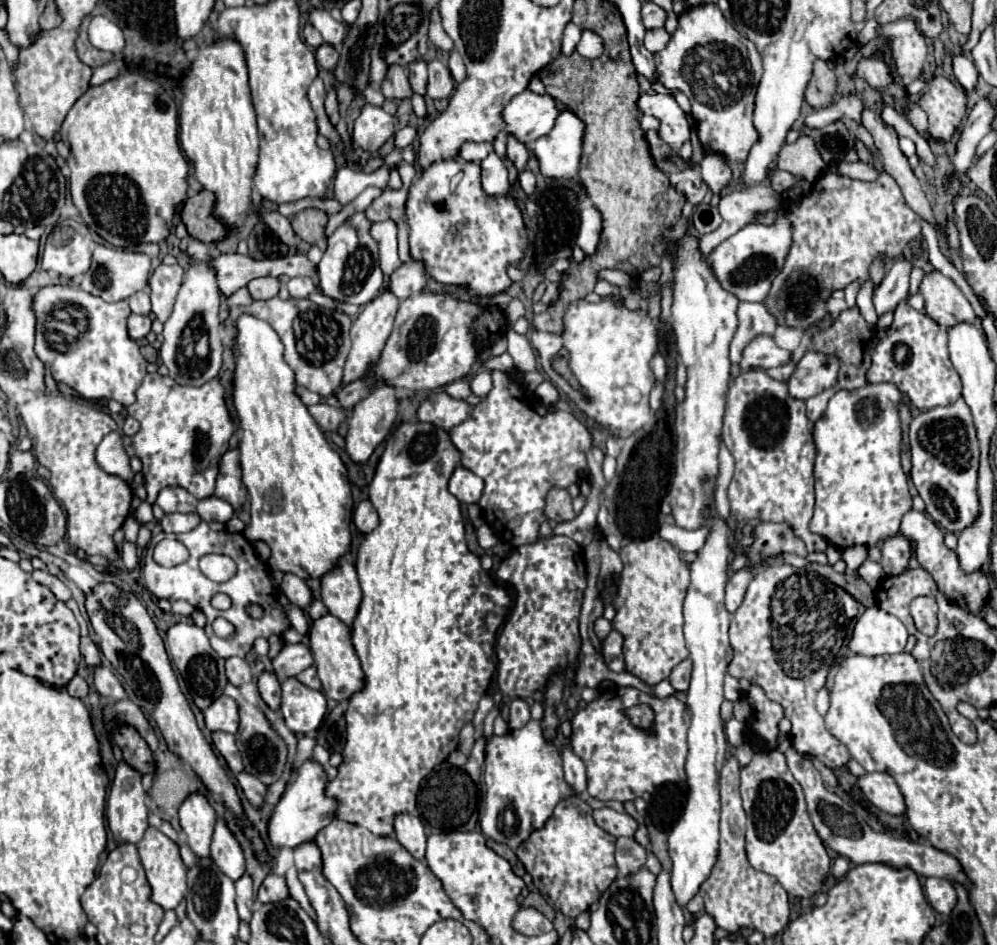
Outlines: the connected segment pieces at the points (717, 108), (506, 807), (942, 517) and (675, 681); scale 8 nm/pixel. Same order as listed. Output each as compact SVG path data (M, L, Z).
M699 5L699 7L687 9L679 17L673 39L667 43L663 51L655 53L655 61L661 73L661 83L667 89L679 89L689 97L691 115L697 123L697 135L705 153L719 153L729 163L745 161L749 155L749 149L759 141L759 133L753 125L755 93L757 93L759 77L763 73L761 55L757 47L727 23L727 19L723 17L717 5Z
M531 719L525 727L511 729L509 733L505 733L501 737L493 735L487 741L484 783L487 789L484 799L485 809L479 820L481 831L491 839L509 845L511 849L517 849L517 845L521 845L521 841L525 841L525 837L529 837L529 833L541 829L541 825L545 825L545 821L551 817L551 813L559 801L575 795L575 791L563 777L561 755L559 755L555 743L545 739L541 721L537 721L537 719Z
M963 399L947 407L933 407L919 413L911 421L911 479L925 501L927 515L945 531L961 531L973 517L977 517L977 469L979 469L979 443L975 437L973 417Z
M691 659L681 661L681 663L673 669L669 681L671 681L671 685L673 685L677 691L687 691L687 687L689 687L689 679L691 679L691 669L693 669Z

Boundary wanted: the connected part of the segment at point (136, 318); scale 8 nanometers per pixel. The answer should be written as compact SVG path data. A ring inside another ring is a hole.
M131 313L129 319L127 319L127 329L129 329L129 337L139 341L139 339L143 339L151 331L151 319L145 317L145 315Z

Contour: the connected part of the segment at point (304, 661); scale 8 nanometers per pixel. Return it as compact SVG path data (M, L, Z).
M297 643L297 645L285 645L281 649L281 653L273 659L273 669L279 677L283 677L283 673L287 677L295 677L299 675L303 669L313 665L313 655L309 651L307 645Z

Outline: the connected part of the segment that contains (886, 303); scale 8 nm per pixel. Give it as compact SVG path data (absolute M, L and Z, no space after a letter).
M907 259L895 261L885 279L879 283L879 287L873 293L873 305L877 315L893 311L899 301L903 301L909 295L909 273L913 269L913 263Z

